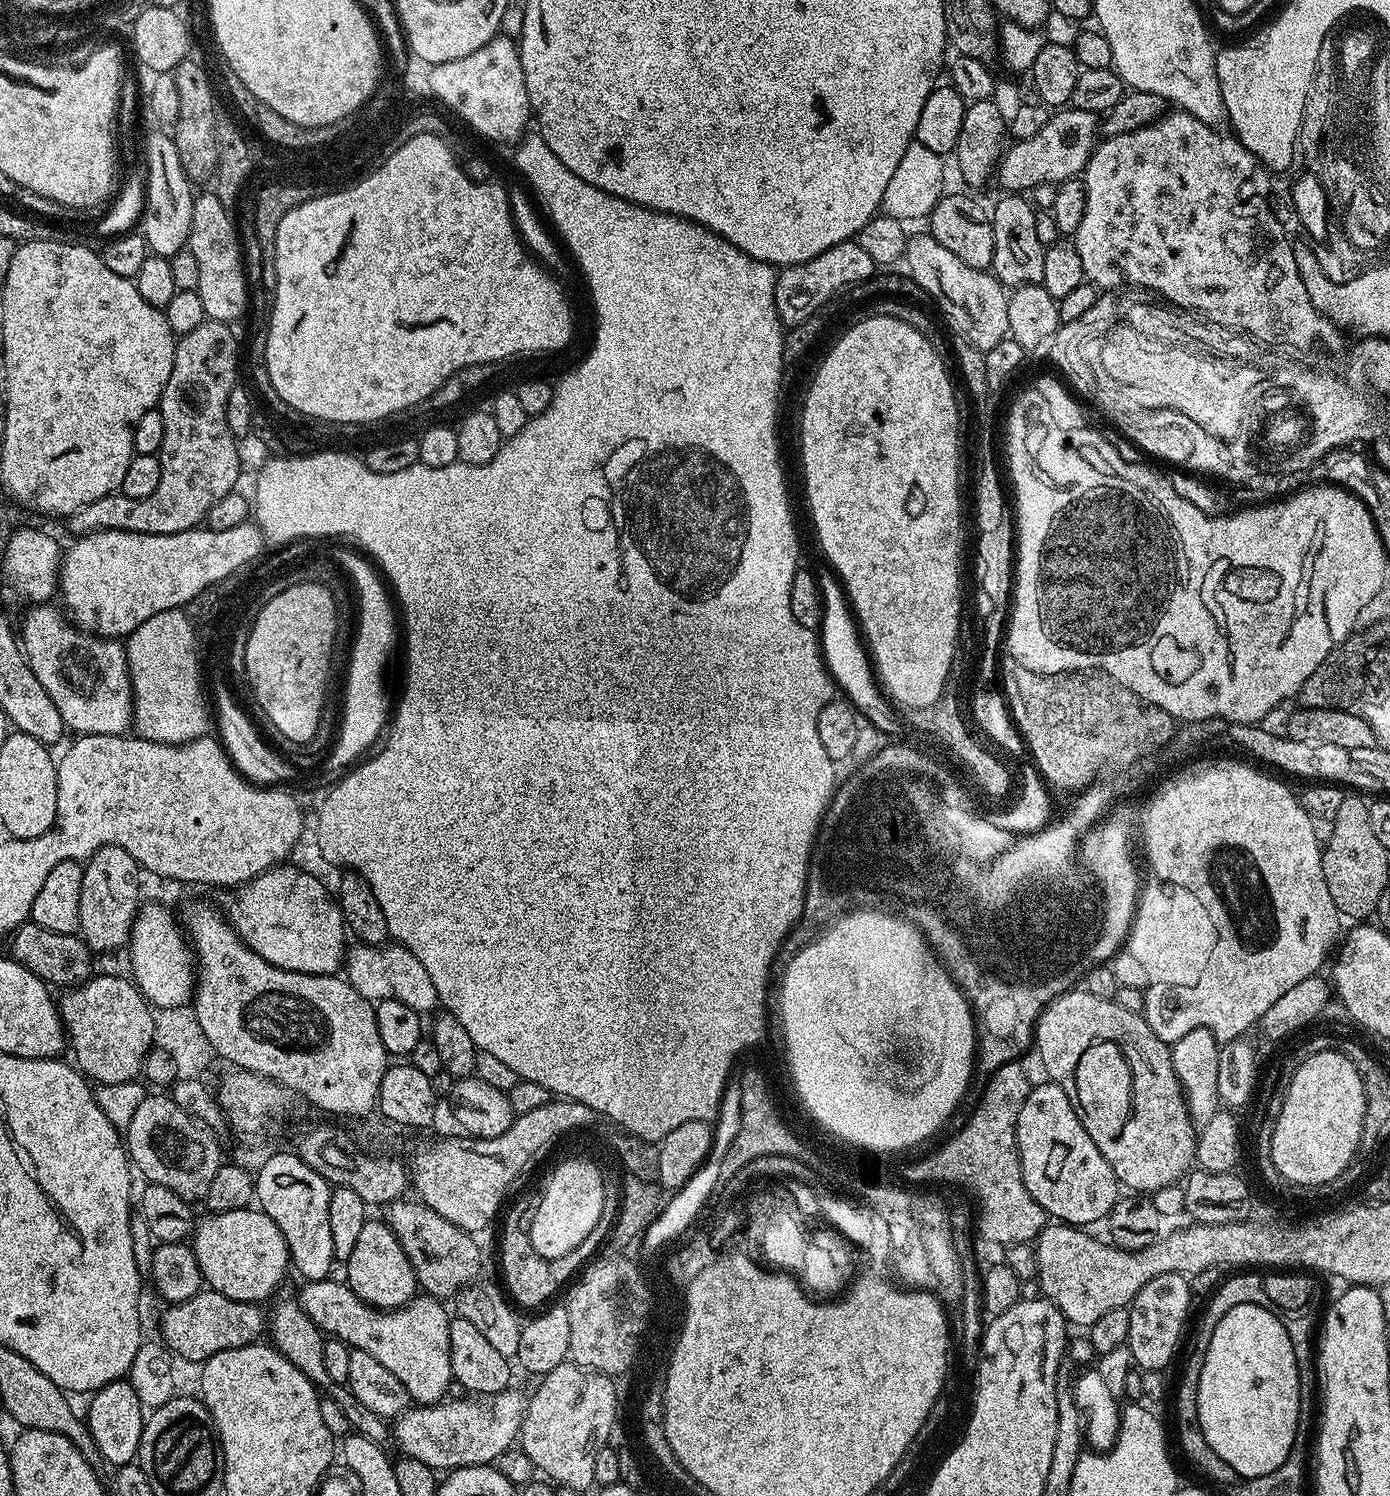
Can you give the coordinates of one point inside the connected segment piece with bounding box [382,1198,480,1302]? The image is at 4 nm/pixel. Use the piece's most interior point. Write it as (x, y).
(446, 1260)

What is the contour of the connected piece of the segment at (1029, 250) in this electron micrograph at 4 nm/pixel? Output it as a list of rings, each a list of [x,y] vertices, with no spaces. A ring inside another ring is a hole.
[[[1004,194],[993,208],[990,219],[994,230],[994,258],[991,273],[1009,289],[1024,284],[1042,284],[1042,258],[1045,246],[1038,240],[1035,218],[1037,209],[1031,199],[1020,194]]]

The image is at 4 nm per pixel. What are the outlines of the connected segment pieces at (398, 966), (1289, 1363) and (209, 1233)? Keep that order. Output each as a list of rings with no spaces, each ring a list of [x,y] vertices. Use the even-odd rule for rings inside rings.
[[[395,942],[357,943],[355,947],[349,947],[346,952],[346,979],[358,994],[362,994],[362,998],[373,1002],[397,1000],[421,1014],[431,1013],[437,1007],[434,982],[430,982],[430,974],[426,974],[422,962],[418,962],[410,950]]]
[[[1234,1306],[1214,1326],[1198,1378],[1197,1416],[1206,1442],[1240,1478],[1270,1474],[1288,1460],[1300,1418],[1298,1362],[1290,1334],[1271,1308]]]
[[[252,1206],[206,1216],[195,1225],[190,1237],[190,1247],[198,1258],[204,1284],[211,1291],[238,1302],[264,1302],[290,1272],[288,1247],[286,1238],[282,1238],[282,1230],[274,1226],[265,1212]]]

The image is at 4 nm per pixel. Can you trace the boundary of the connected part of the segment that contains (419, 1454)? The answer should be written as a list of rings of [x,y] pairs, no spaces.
[[[516,1386],[495,1392],[487,1397],[486,1402],[480,1398],[452,1399],[445,1399],[439,1404],[412,1406],[395,1417],[390,1436],[394,1444],[396,1440],[403,1455],[418,1458],[418,1462],[426,1462],[426,1466],[437,1470],[451,1470],[491,1465],[511,1444],[513,1447],[517,1443],[528,1396],[520,1393]]]

